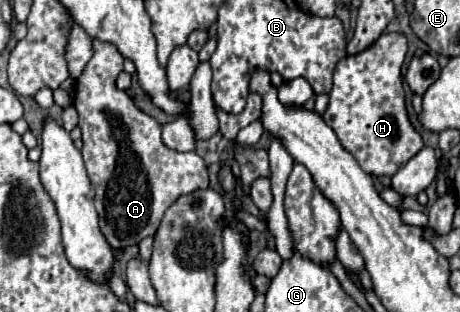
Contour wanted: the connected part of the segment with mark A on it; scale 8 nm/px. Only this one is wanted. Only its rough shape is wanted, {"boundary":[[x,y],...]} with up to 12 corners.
{"boundary":[[94,40],[74,108],[100,232],[154,236],[176,198],[208,188],[196,152],[116,88],[124,60]]}

